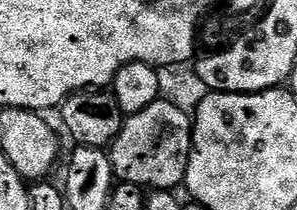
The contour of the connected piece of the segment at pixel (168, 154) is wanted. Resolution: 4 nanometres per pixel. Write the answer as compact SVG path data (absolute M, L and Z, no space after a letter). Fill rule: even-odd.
M160 99L145 106L145 110L127 116L123 121L123 129L109 146L111 165L116 177L122 183L136 184L145 190L178 189L186 178L192 121L188 113Z

